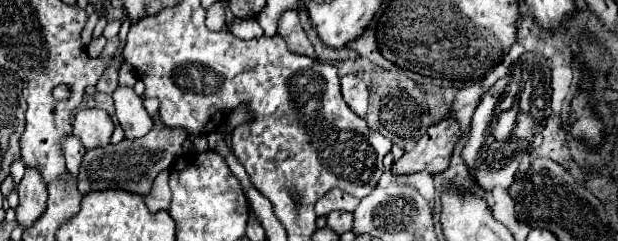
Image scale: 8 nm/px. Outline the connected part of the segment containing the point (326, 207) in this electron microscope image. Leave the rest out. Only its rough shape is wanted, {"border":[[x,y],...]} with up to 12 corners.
{"border":[[339,191],[325,193],[315,203],[317,217],[337,209],[353,213],[359,199]]}

